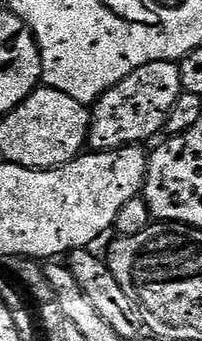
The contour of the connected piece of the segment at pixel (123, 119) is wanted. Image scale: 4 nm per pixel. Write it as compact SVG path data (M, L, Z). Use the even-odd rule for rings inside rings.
M176 61L149 62L129 78L125 78L116 88L110 88L93 105L93 119L89 144L94 151L106 152L112 148L129 148L142 145L143 140L151 140L167 126L169 114L184 91L182 70Z

